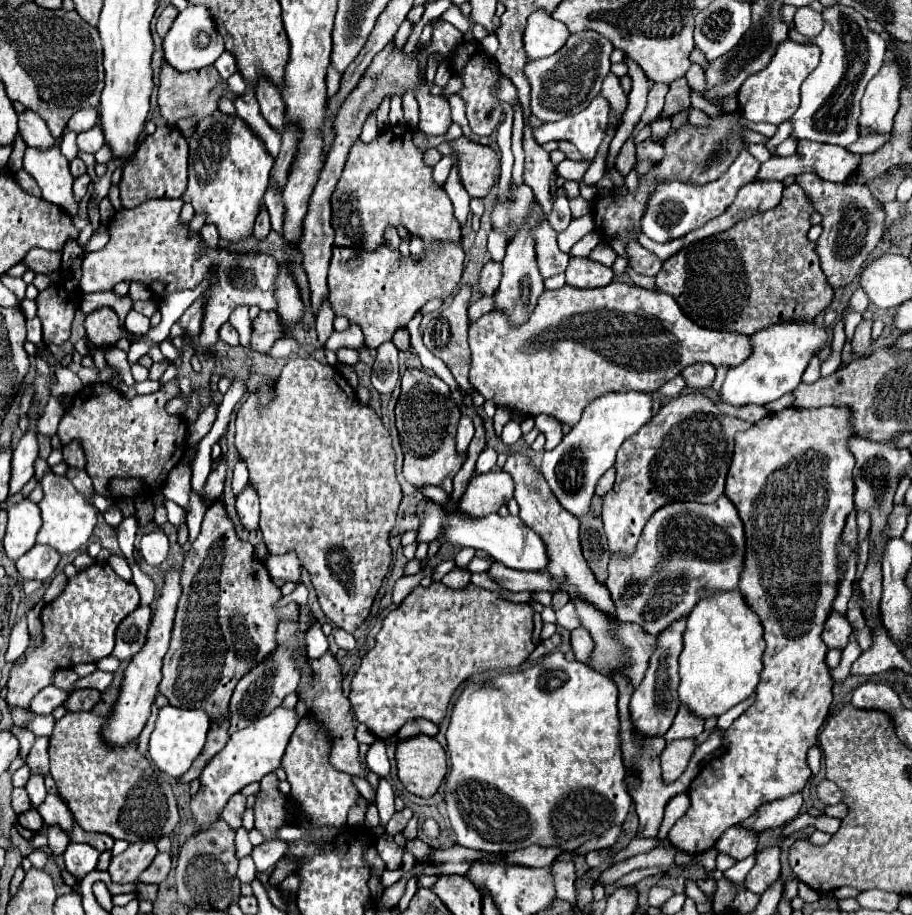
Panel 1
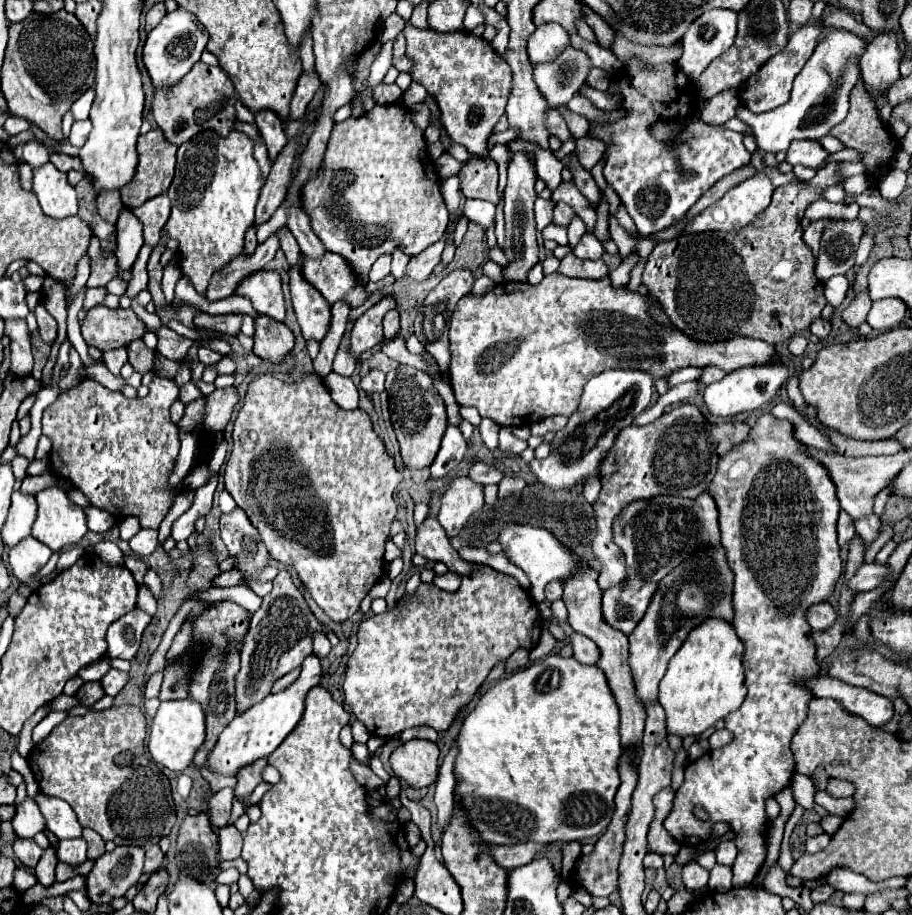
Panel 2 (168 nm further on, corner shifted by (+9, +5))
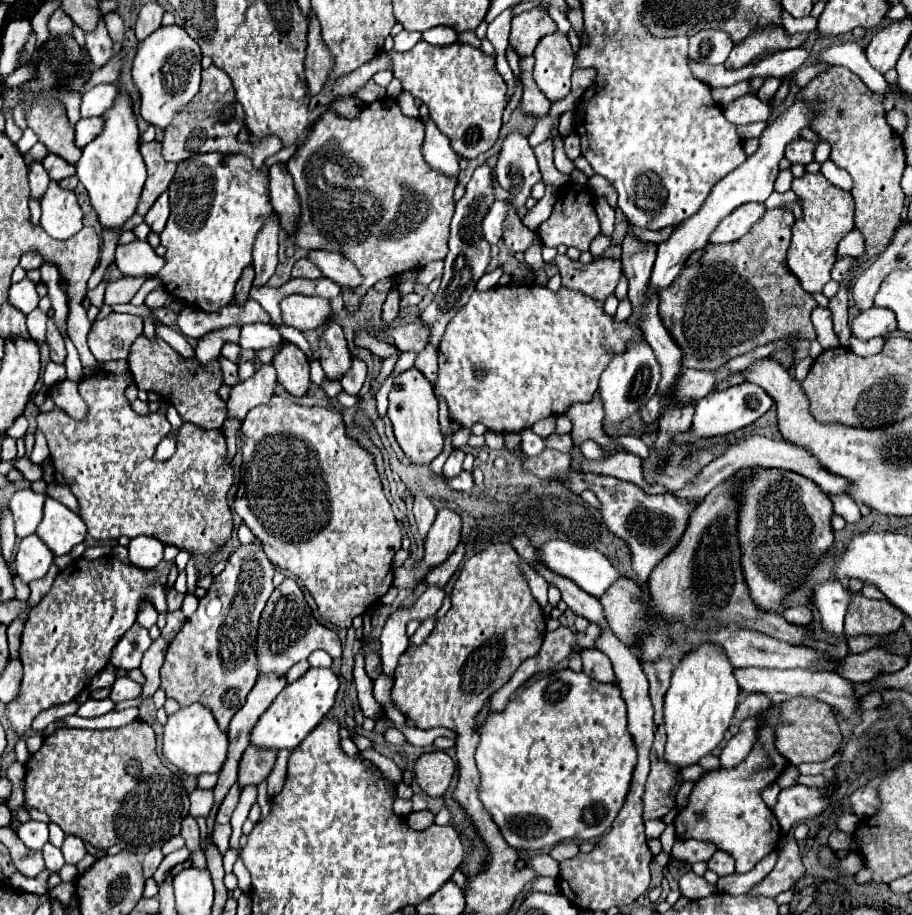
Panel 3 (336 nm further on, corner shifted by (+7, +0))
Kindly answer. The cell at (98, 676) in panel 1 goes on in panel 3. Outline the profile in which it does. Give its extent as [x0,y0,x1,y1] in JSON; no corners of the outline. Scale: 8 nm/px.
[111,677,141,703]

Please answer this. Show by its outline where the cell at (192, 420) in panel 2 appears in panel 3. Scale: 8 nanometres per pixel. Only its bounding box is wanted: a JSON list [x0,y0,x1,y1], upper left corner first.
[127,335,227,429]

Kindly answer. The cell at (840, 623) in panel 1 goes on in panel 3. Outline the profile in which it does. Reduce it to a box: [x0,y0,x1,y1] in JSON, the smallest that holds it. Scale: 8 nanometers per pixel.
[783,605,813,625]

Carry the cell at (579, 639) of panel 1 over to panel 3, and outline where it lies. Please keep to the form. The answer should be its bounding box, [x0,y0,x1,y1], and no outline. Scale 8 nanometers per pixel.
[581,647,615,683]

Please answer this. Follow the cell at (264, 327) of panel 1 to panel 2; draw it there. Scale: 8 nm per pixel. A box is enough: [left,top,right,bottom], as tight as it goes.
[253,316,295,364]

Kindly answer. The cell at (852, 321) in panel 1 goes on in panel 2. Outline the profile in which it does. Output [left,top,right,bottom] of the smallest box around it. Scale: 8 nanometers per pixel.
[825,276,849,306]

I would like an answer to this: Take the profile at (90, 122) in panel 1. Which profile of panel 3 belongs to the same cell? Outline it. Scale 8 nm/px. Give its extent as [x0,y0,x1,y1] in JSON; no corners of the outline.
[81,85,117,117]

